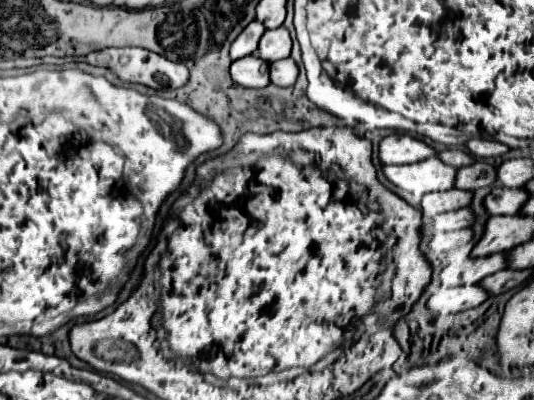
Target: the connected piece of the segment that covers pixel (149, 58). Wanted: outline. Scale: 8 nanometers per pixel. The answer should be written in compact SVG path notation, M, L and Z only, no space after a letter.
M123 47L123 49L101 49L101 51L93 51L89 55L83 57L85 63L89 65L99 65L99 67L109 67L113 69L123 81L129 83L139 83L139 85L147 85L153 89L179 89L189 81L189 69L183 63L173 63L149 49L141 49L141 47Z

